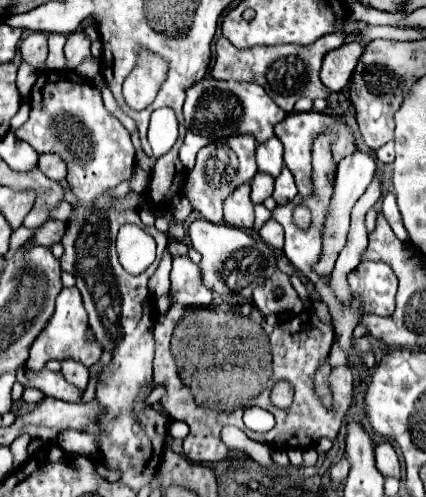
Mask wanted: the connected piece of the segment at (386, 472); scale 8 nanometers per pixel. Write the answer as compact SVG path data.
M380 442L376 446L376 468L382 472L382 476L400 478L400 460L390 442Z

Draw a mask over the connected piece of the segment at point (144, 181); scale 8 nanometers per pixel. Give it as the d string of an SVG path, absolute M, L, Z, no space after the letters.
M136 168L134 174L132 174L132 190L136 194L144 194L146 188L148 188L148 174L142 170L142 168Z

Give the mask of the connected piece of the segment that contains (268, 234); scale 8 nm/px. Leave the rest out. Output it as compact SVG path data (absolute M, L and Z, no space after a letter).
M268 220L262 228L260 228L260 236L262 236L262 240L268 244L268 246L272 246L274 250L282 250L282 246L284 246L284 230L282 230L282 226L278 224L278 222L274 222L274 220Z

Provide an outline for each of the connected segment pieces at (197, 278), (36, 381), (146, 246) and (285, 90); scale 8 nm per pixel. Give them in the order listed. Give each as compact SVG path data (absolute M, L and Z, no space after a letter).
M174 256L172 262L172 294L184 306L208 306L214 300L210 288L204 286L200 268L188 256Z
M22 365L17 370L16 379L24 386L34 386L34 388L42 390L44 396L52 396L52 398L58 398L64 402L74 402L74 404L82 402L82 390L74 388L74 384L68 384L60 376L60 372L50 372L46 368L40 372L32 372Z
M124 224L120 228L116 246L118 246L120 264L132 274L144 272L155 261L156 242L154 238L134 224Z
M336 22L336 32L320 36L316 42L308 46L262 46L262 48L252 48L248 52L236 50L224 36L216 40L216 60L212 66L212 78L216 80L234 80L234 82L254 82L260 84L268 96L284 110L292 112L294 104L298 98L308 96L308 98L328 98L330 90L324 88L324 84L318 78L320 64L326 52L340 48L346 42L346 22Z

